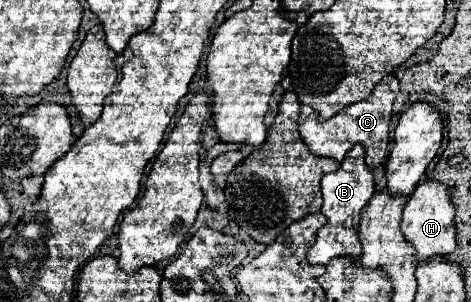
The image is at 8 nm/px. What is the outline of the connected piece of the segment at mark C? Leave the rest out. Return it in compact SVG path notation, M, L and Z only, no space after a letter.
M394 74L384 76L376 88L372 90L372 94L356 104L350 104L348 108L344 108L344 112L338 112L338 116L320 122L318 120L318 112L310 106L302 106L300 110L300 136L304 140L304 144L316 154L316 156L326 156L326 158L334 158L338 162L344 160L344 154L354 146L354 144L362 144L366 148L366 164L374 170L376 166L380 166L386 160L388 154L388 130L390 130L390 118L392 118L392 104L394 98L398 94L398 80Z

